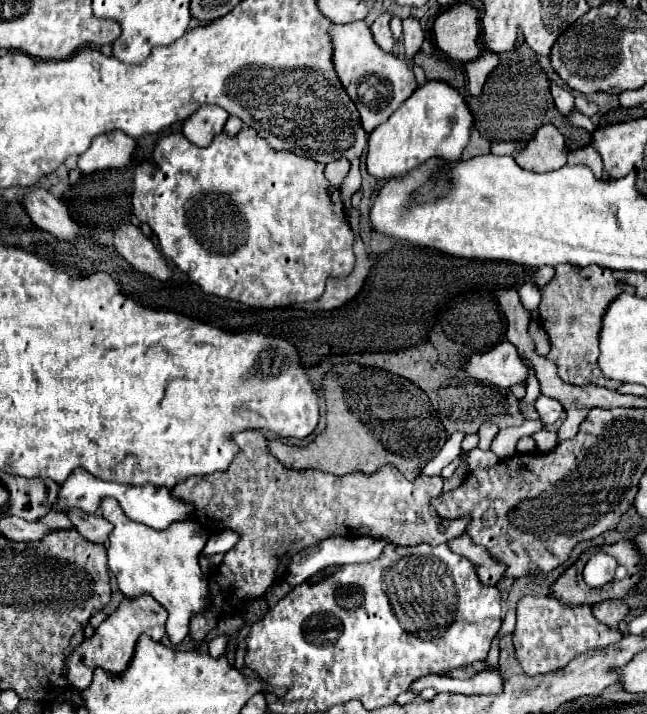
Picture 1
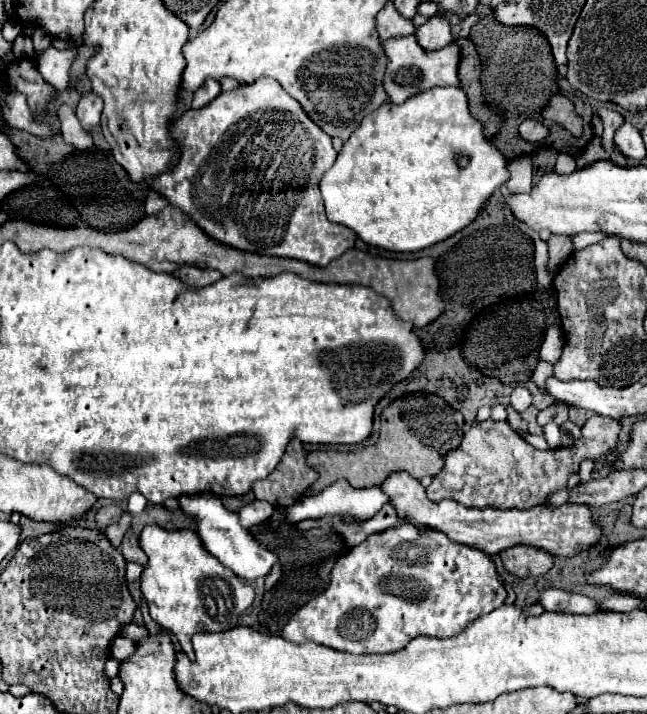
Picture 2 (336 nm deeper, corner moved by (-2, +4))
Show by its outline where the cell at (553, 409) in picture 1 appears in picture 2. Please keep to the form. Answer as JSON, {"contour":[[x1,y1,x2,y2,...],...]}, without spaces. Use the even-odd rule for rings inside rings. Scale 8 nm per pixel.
{"contour":[[517,386,517,388,513,390,513,394,511,394,511,406,513,406,517,412,527,410,527,408,531,406,531,394,529,394,529,390,523,388,523,386]]}

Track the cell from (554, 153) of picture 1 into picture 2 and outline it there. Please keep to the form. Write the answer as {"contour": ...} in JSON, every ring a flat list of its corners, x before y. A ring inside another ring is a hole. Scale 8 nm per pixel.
{"contour":[[525,120,519,126,519,132,529,142,537,142,537,140,543,140,547,136,547,128,541,122,535,122,535,120]]}

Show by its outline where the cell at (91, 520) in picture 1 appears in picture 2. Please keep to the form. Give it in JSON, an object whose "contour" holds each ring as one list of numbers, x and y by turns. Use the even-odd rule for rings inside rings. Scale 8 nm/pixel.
{"contour":[[127,530,125,532,125,536,123,536,123,540,121,540,121,554,123,554,123,558,125,560,129,560,129,562,137,562,137,564,145,564,145,560,147,560,147,556,145,556,145,552,139,548,139,540,137,540,137,536,131,532,131,530]]}

